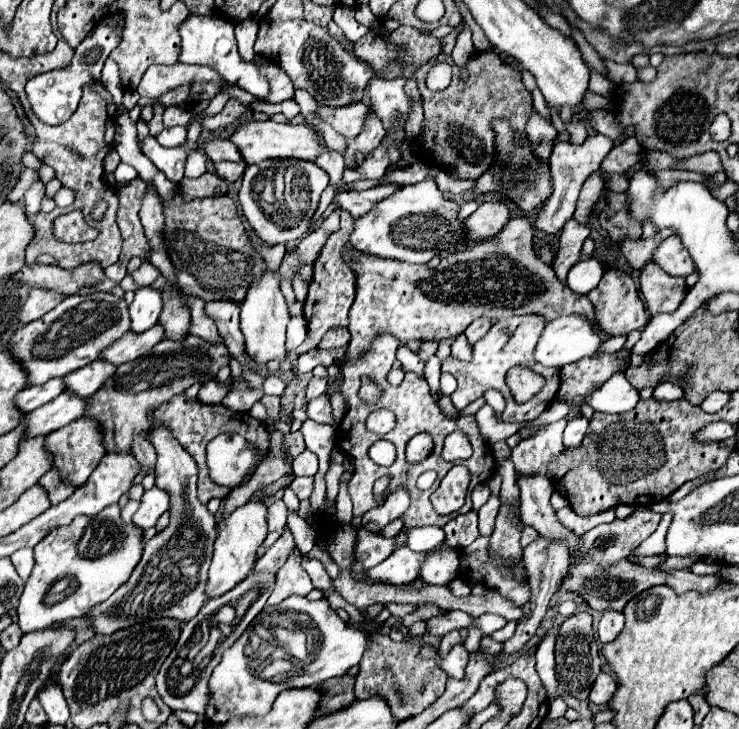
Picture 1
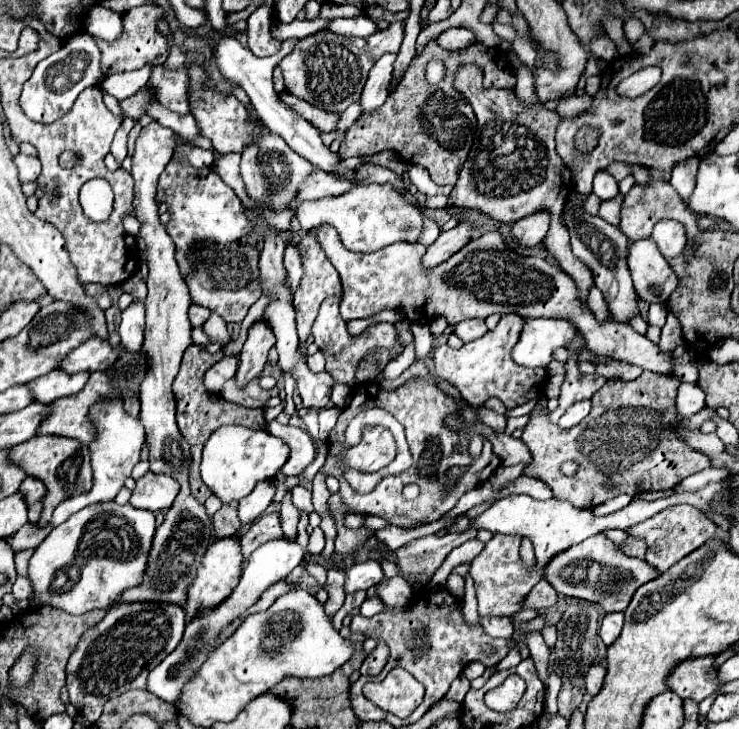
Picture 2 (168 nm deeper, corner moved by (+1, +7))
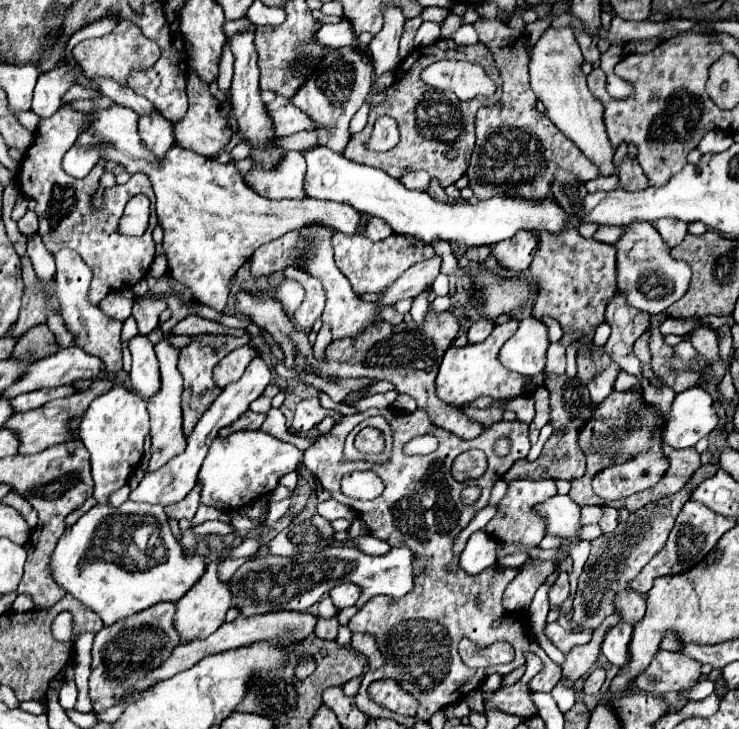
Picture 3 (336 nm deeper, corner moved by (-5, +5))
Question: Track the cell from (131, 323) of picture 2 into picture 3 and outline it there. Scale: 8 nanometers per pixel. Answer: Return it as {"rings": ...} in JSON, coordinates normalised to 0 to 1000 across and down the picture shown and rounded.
{"rings":[[[185,460],[183,465],[175,468],[175,481],[180,487],[177,503],[180,534],[194,547],[202,547],[215,536],[215,498],[210,492],[207,471],[196,460]]]}

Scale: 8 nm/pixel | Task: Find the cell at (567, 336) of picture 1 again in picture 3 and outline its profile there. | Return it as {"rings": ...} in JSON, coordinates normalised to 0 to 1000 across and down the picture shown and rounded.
{"rings":[[[713,435],[702,443],[697,460],[678,476],[675,495],[702,514],[724,514],[737,506],[740,476],[743,462],[737,446],[724,435]]]}

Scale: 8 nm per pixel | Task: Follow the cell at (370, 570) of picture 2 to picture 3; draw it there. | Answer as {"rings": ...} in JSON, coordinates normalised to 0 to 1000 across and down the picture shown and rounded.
{"rings":[[[461,800],[461,802],[456,802],[453,808],[445,811],[445,819],[448,819],[448,824],[456,835],[478,833],[480,824],[486,822],[486,816],[488,816],[488,808],[478,800]]]}

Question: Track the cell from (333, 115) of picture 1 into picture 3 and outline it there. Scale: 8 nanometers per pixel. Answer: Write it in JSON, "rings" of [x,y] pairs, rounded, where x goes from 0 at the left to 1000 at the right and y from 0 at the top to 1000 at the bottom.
{"rings":[[[372,133],[361,141],[361,152],[367,155],[367,163],[372,163],[372,185],[378,188],[391,188],[424,174],[424,166],[386,133]]]}

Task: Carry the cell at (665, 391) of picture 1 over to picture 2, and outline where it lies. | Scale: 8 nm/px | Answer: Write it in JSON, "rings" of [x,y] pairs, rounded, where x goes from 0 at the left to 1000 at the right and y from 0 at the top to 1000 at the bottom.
{"rings":[[[922,525],[916,542],[916,564],[922,572],[935,572],[954,556],[954,536],[943,525]]]}

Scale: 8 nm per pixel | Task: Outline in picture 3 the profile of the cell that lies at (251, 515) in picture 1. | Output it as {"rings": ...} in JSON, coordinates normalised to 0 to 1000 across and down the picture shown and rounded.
{"rings":[[[286,770],[280,775],[277,789],[264,800],[264,805],[258,811],[250,813],[250,819],[245,819],[240,824],[240,838],[237,838],[237,860],[242,863],[245,879],[264,879],[264,877],[277,877],[286,868],[291,868],[299,855],[304,852],[304,841],[313,833],[313,811],[310,811],[310,800],[299,800],[294,791],[294,775],[296,770]]]}

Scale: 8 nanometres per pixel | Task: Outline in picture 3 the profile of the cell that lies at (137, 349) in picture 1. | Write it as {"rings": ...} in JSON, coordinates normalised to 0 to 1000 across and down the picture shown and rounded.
{"rings":[[[91,476],[74,487],[50,492],[37,509],[4,536],[4,547],[18,547],[28,539],[93,528],[112,520],[129,520],[137,509],[137,495],[118,487],[110,476]]]}

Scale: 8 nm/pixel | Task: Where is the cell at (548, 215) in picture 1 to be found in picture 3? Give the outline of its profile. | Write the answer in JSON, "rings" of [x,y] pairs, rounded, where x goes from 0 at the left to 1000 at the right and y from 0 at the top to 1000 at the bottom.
{"rings":[[[702,317],[694,328],[686,328],[681,333],[673,333],[670,339],[664,339],[664,347],[681,369],[705,374],[716,366],[721,350],[727,344],[727,336],[729,336],[729,331],[724,328],[724,322],[719,322],[713,317]]]}

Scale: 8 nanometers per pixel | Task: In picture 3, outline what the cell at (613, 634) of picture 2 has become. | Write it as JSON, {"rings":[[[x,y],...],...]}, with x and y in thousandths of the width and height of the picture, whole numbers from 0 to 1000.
{"rings":[[[838,855],[827,860],[827,866],[819,871],[819,879],[813,885],[813,896],[821,901],[821,907],[838,918],[851,909],[854,871],[857,871],[857,860],[848,855]]]}

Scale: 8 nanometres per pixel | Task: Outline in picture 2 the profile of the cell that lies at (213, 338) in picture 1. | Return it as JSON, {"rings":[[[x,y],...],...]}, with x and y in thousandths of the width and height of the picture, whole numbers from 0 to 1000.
{"rings":[[[291,428],[277,443],[275,443],[275,454],[280,457],[280,462],[286,465],[286,471],[296,471],[296,473],[307,473],[313,468],[307,443]]]}

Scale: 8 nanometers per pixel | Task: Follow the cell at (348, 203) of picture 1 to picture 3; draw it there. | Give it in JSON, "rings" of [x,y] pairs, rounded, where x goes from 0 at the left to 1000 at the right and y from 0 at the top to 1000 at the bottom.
{"rings":[[[386,207],[378,229],[369,235],[353,232],[348,226],[329,243],[329,248],[361,273],[410,273],[410,240],[413,218],[405,207]]]}

